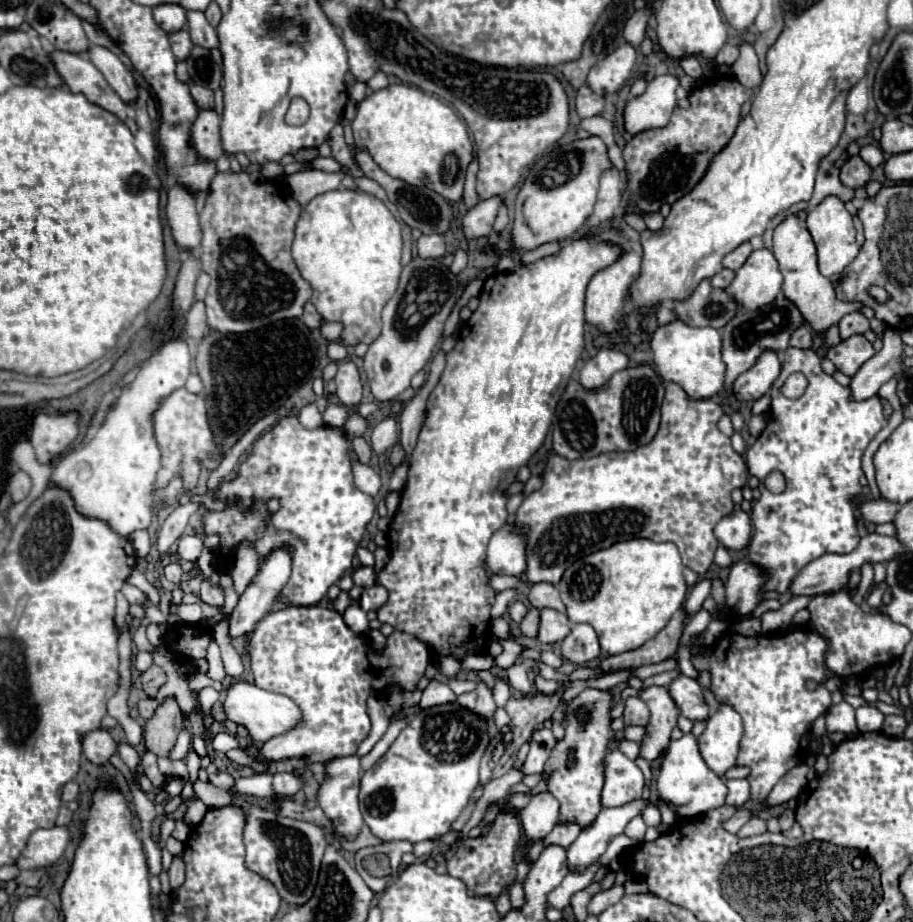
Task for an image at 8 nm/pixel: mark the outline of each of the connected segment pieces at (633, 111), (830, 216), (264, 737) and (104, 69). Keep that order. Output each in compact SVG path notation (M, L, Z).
M672 74L656 76L648 82L642 96L632 98L624 110L624 126L630 134L638 134L652 128L664 128L670 120L676 102L678 78Z
M828 196L816 208L812 208L808 212L806 226L812 234L816 250L818 250L818 268L826 278L830 278L832 274L840 274L860 252L860 246L856 246L856 232L854 232L852 216L844 208L844 202L836 196Z
M242 680L232 684L226 692L226 716L228 716L228 720L232 720L236 724L246 726L256 744L264 744L270 738L292 730L302 720L300 708L288 696L262 690L254 684L248 684L248 682L242 682Z
M92 46L88 50L88 56L92 64L96 64L96 68L104 74L104 78L108 80L112 90L120 96L120 100L124 100L124 104L128 106L134 106L138 100L136 82L132 74L126 70L126 66L120 62L120 58L102 46Z

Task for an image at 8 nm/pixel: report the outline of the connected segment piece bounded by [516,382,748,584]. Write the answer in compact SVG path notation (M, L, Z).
M666 382L666 396L664 396L664 404L662 404L662 422L660 422L660 430L658 434L654 436L654 440L650 444L646 444L644 448L638 448L638 450L632 450L632 452L608 452L608 454L600 454L600 456L594 456L592 458L579 458L576 460L567 460L558 456L558 454L552 454L548 464L546 464L546 470L544 470L544 476L546 476L546 482L540 490L528 494L522 502L522 506L518 508L516 512L516 524L526 524L530 534L528 534L528 546L526 546L526 554L528 554L528 570L526 570L526 578L528 582L536 584L536 582L552 582L552 584L558 584L564 570L578 558L582 556L588 556L592 552L598 552L602 548L608 548L616 542L622 542L622 540L632 540L632 538L648 538L648 540L654 540L654 542L674 542L680 550L680 556L682 556L682 562L684 566L688 566L690 570L694 570L696 574L704 576L712 562L714 562L714 552L718 548L718 540L714 538L714 526L720 518L728 516L732 512L732 498L730 498L730 492L734 488L742 488L748 480L748 468L746 468L746 462L740 454L736 454L730 446L730 438L724 436L720 430L718 430L718 420L720 416L724 414L722 406L714 400L692 400L688 398L688 394L674 382Z

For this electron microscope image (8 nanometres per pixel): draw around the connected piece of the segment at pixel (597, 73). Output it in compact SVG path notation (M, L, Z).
M624 42L620 44L620 48L616 48L616 52L612 52L612 56L606 56L600 64L596 64L596 68L592 68L592 72L588 74L588 86L600 96L614 94L630 78L634 64L636 48Z

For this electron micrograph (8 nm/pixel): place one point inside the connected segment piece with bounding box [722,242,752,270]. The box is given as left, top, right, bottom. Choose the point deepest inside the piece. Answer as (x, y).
(736, 258)

